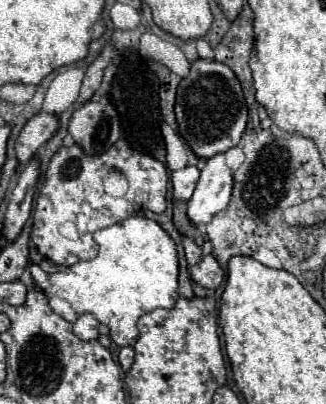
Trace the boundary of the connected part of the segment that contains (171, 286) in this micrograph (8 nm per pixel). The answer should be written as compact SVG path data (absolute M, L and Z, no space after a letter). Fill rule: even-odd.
M139 215L97 230L95 242L99 244L99 254L93 260L77 262L71 268L49 274L51 286L49 286L47 294L67 300L77 314L91 312L101 324L109 326L111 340L117 346L133 346L139 338L137 320L139 320L141 312L153 312L155 308L173 308L179 298L177 248L175 248L173 240L169 238L169 234L155 220Z

